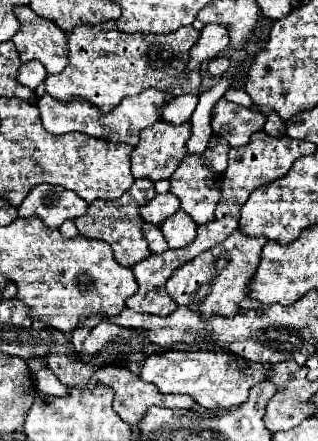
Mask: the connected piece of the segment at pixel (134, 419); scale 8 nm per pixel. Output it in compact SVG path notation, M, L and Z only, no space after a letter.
M108 365L108 367L100 367L94 375L92 381L86 385L88 389L94 389L94 385L110 385L110 389L114 391L114 411L120 415L122 421L126 421L128 425L136 425L144 413L148 411L148 407L158 405L158 407L168 407L168 409L190 409L194 405L194 399L188 395L164 395L156 389L156 385L152 383L144 383L142 379L138 379L136 375L132 375L130 369L126 367L116 367L116 365Z

